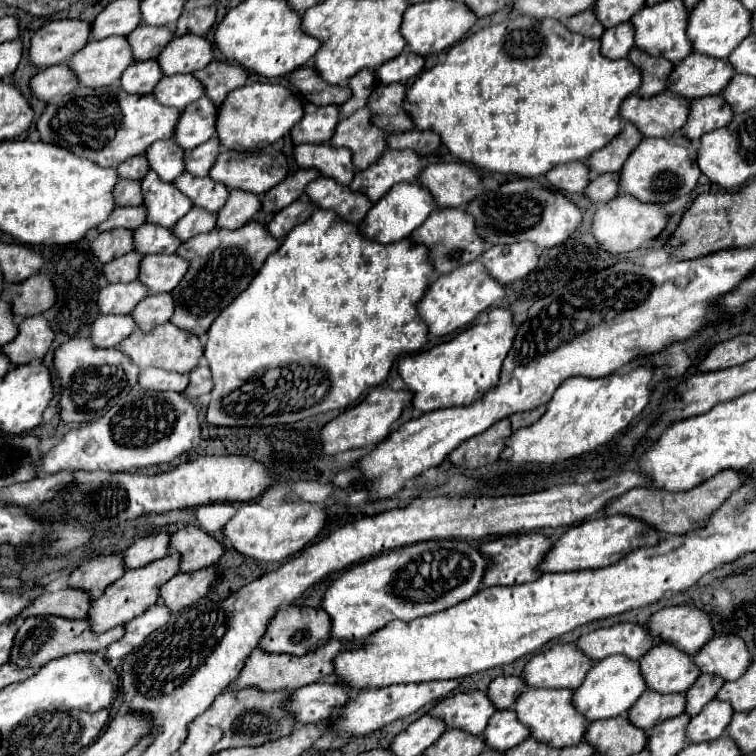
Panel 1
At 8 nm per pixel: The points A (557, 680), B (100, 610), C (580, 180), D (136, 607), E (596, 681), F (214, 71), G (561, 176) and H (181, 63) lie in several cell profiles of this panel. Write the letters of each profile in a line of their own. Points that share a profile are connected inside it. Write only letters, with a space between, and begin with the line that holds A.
A
B D
C G
E
F
H

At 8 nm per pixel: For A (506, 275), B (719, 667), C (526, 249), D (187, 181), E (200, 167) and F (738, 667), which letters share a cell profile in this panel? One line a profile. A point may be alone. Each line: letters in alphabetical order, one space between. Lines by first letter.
A C
B F
D
E

